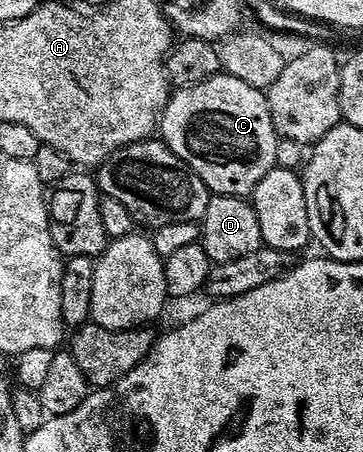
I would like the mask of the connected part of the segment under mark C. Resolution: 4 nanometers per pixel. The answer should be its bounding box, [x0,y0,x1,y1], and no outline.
[160,71,278,197]

